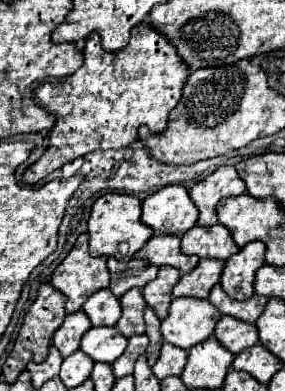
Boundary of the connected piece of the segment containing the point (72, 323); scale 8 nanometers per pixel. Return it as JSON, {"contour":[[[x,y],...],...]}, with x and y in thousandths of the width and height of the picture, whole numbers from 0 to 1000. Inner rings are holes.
{"contour":[[[274,793],[260,803],[239,803],[211,844],[189,854],[189,885],[211,895],[211,905],[232,916],[253,900],[281,890],[281,864],[323,839],[316,818],[302,813],[295,793]]]}

